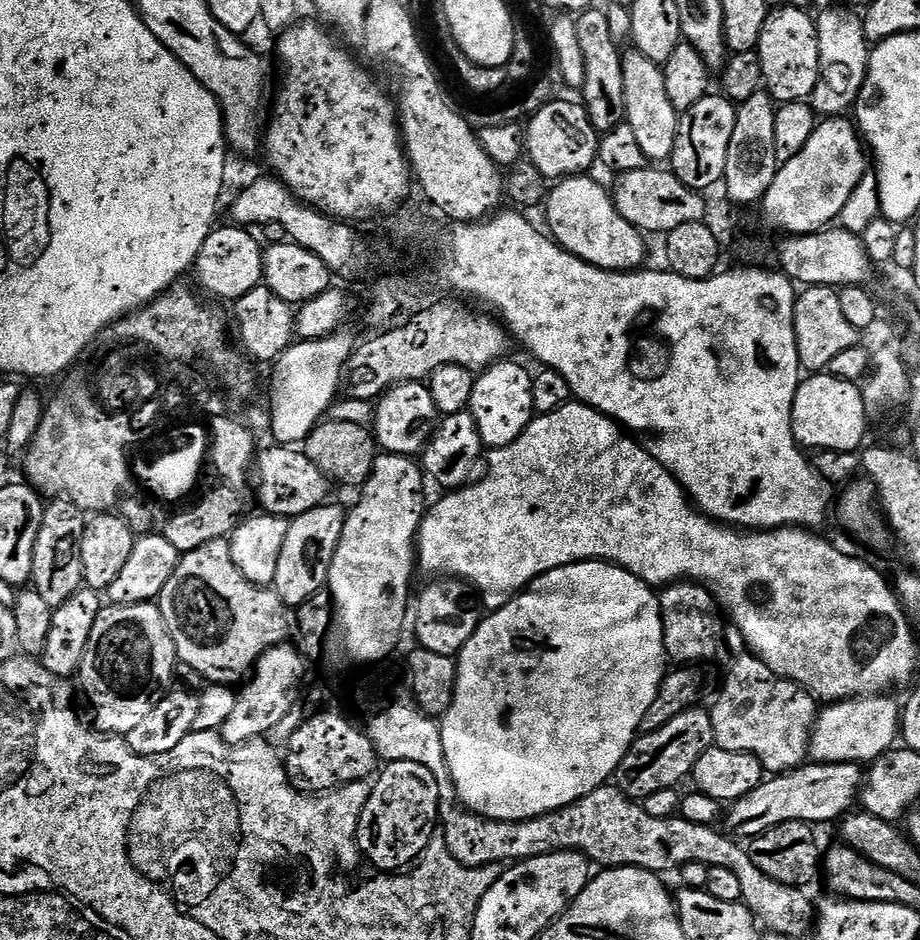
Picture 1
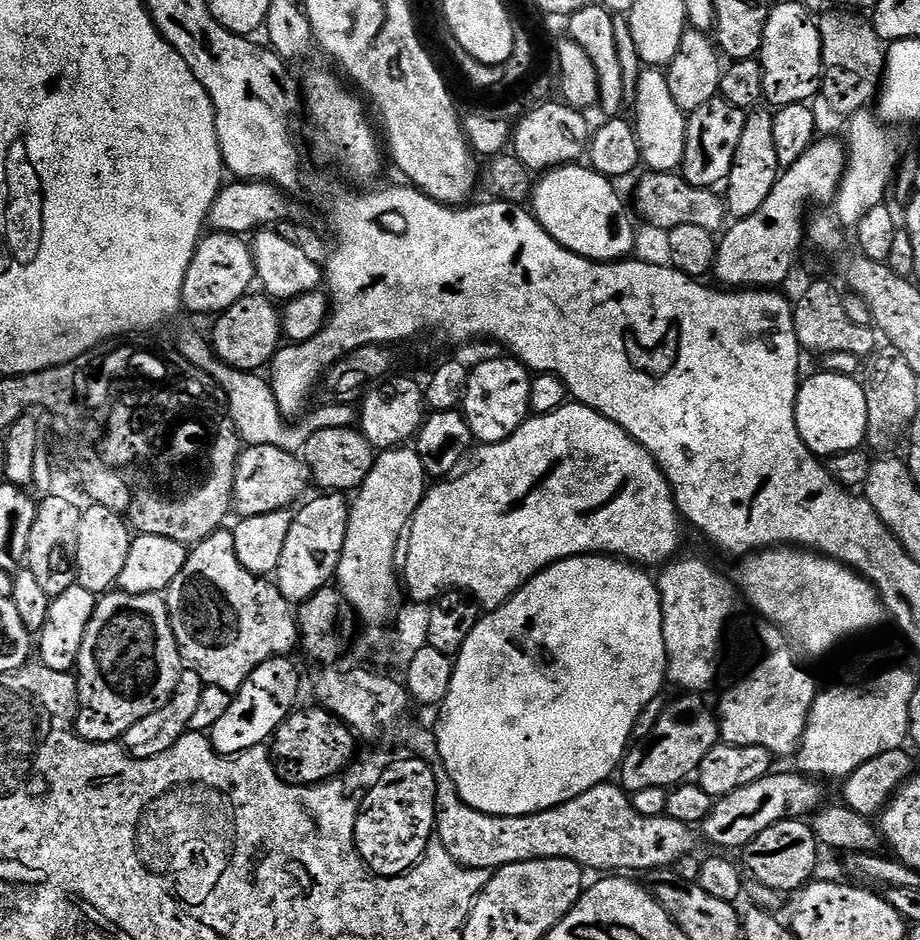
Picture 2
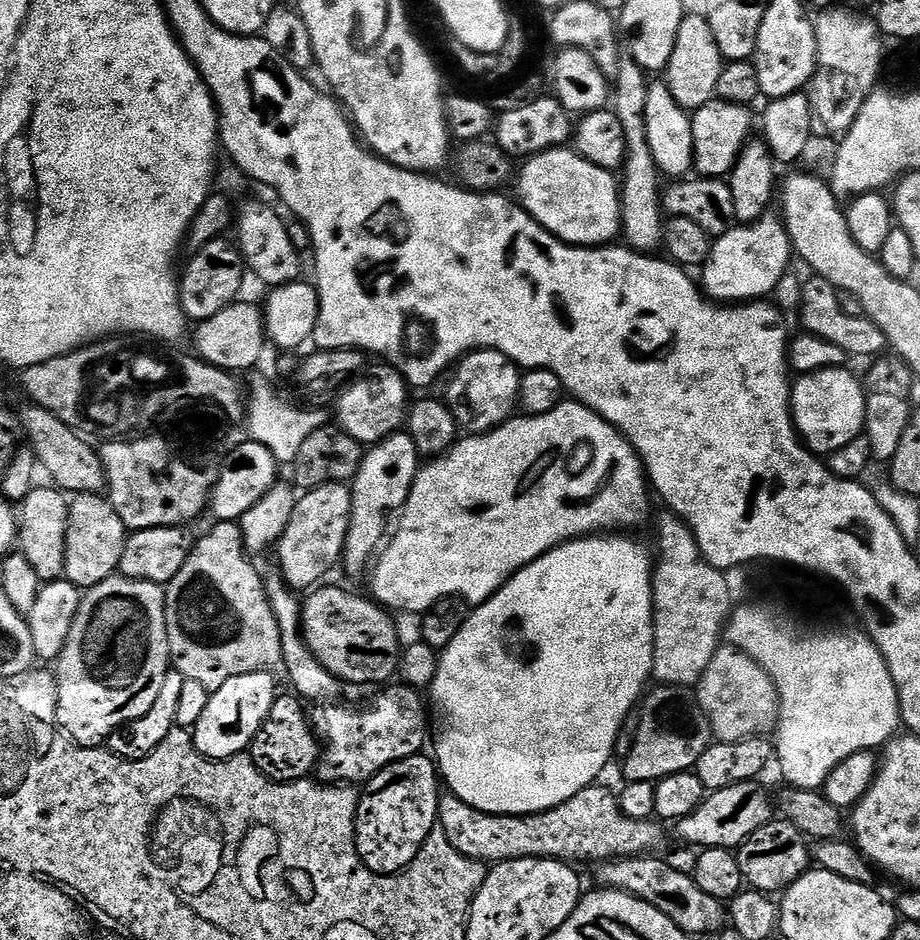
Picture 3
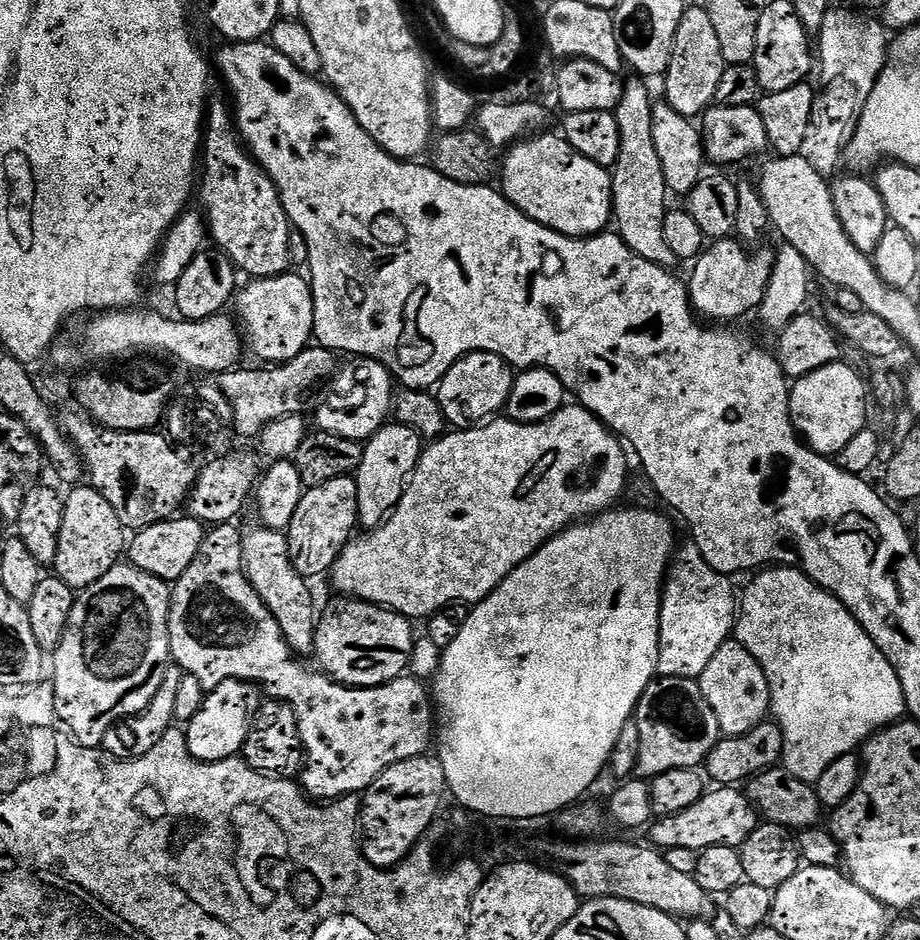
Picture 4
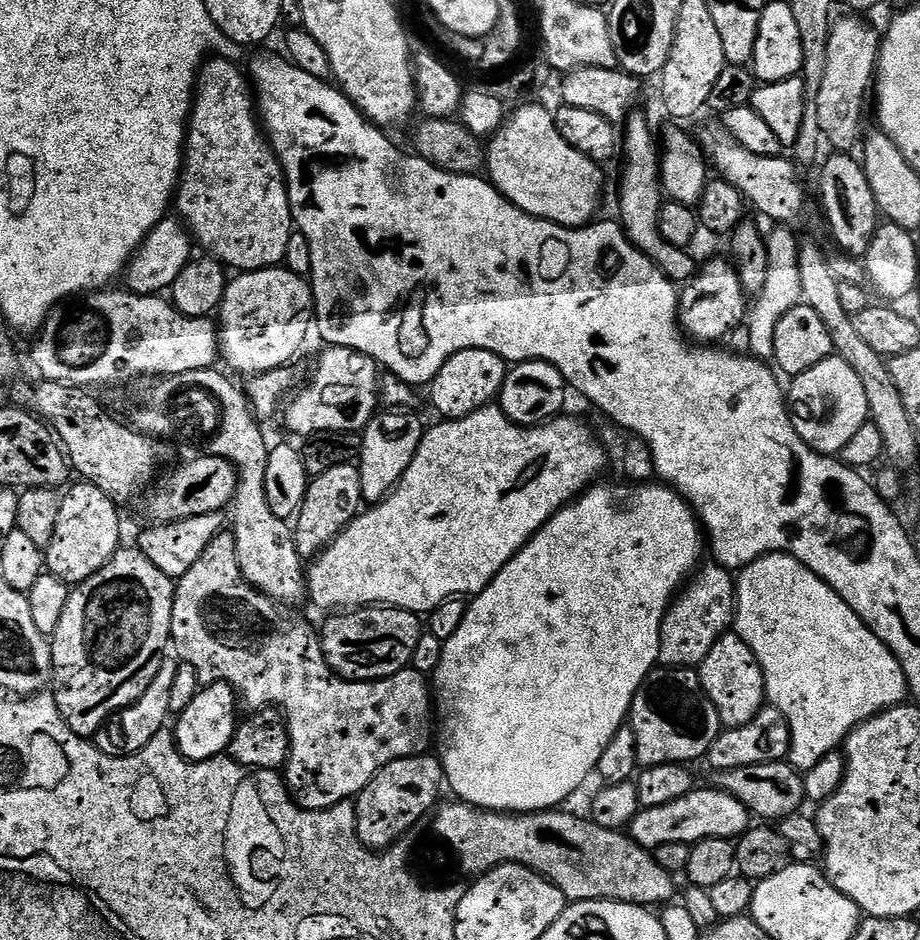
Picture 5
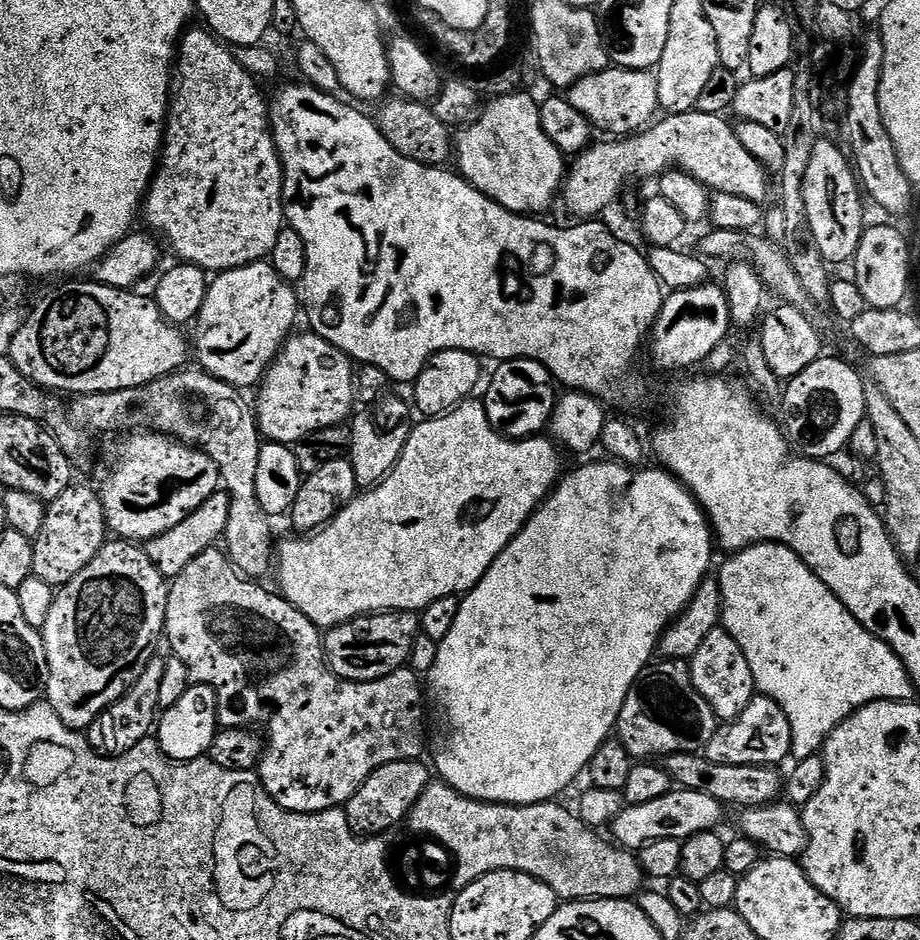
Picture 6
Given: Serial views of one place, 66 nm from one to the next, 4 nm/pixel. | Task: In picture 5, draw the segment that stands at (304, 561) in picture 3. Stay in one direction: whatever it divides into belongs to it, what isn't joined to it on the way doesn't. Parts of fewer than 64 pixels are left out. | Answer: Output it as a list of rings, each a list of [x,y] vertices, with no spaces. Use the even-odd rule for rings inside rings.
[[[355,463],[334,466],[334,470],[326,470],[326,474],[311,477],[302,506],[294,517],[296,549],[301,558],[319,557],[343,534],[344,527],[360,515],[364,503],[360,469]]]

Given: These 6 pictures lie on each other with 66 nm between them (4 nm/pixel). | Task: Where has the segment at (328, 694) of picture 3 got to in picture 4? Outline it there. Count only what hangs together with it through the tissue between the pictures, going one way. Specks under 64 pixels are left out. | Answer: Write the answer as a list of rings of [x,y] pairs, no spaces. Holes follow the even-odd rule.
[[[244,528],[242,532],[242,562],[244,573],[254,586],[258,598],[266,602],[270,614],[278,622],[286,642],[297,657],[304,658],[310,652],[310,622],[318,616],[318,608],[312,605],[312,592],[308,589],[309,581],[294,570],[290,562],[290,552],[287,535],[278,528]],[[309,620],[309,624],[308,624]]]

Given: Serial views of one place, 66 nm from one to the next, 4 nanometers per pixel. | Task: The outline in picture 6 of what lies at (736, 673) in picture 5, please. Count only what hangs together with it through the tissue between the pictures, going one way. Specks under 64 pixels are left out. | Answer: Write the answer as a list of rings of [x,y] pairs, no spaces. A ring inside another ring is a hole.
[[[722,626],[710,630],[701,648],[691,656],[690,671],[698,694],[710,702],[717,721],[737,720],[753,696],[757,695],[754,674],[750,670],[750,662],[746,662],[742,646],[738,646],[738,642],[734,642],[734,638]]]

